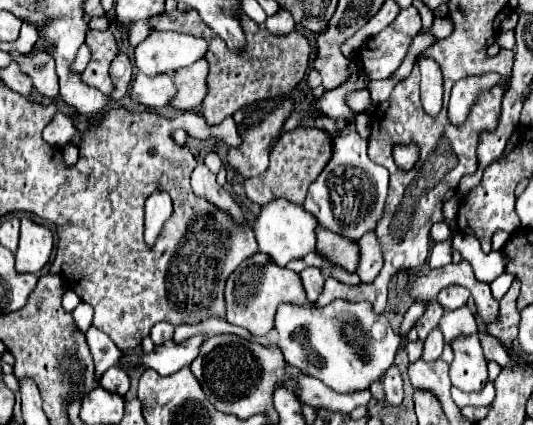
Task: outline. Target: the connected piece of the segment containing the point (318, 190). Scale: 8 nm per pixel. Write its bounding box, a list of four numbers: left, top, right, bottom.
[304,134,388,240]

